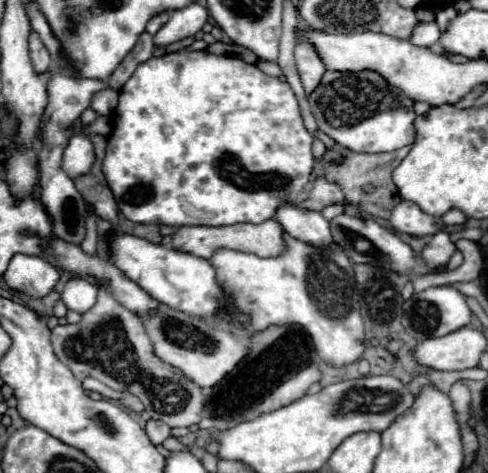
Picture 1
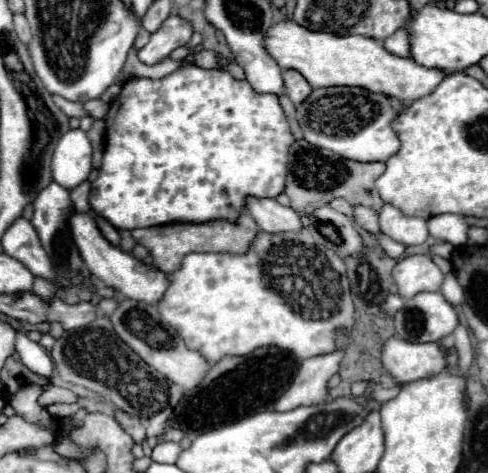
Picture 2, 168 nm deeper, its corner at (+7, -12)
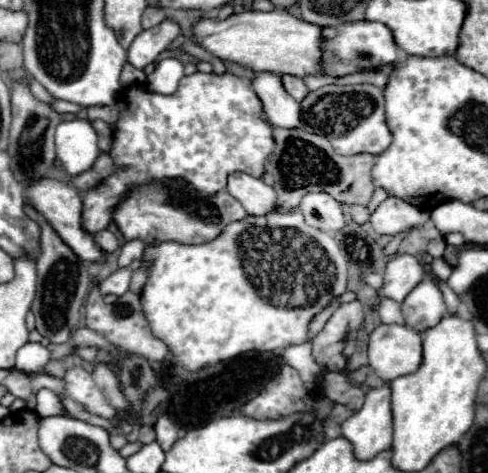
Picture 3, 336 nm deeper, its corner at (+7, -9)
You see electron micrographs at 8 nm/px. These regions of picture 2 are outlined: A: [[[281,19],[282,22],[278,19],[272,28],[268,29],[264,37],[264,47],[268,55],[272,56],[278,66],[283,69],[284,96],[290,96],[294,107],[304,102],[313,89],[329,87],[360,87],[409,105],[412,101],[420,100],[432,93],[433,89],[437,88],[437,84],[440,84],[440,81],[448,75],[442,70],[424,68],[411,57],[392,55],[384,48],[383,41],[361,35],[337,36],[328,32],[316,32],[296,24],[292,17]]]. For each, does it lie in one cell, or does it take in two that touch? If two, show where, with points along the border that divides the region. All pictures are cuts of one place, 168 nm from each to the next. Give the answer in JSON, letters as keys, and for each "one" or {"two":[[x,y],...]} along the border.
{"A":{"two":[[283,69],[296,69],[313,88]]}}

